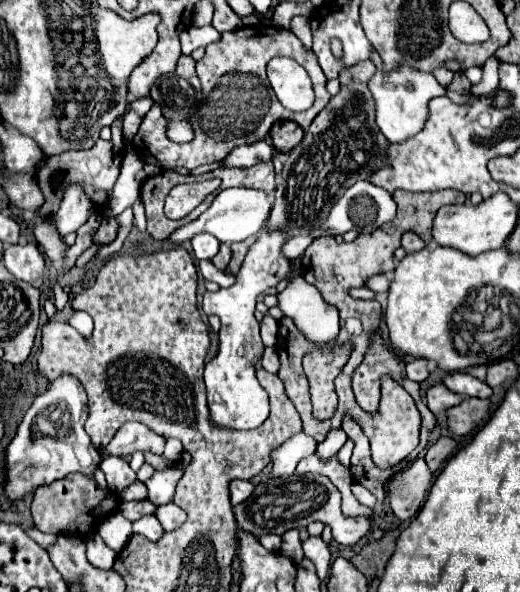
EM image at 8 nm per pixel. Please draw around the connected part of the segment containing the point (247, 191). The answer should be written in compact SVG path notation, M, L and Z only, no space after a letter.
M228 188L228 190L222 190L216 196L212 206L198 220L178 228L168 240L172 244L182 244L186 240L192 240L200 232L210 232L224 244L242 242L248 236L254 236L254 234L258 234L258 230L264 228L264 224L266 224L266 220L270 216L270 210L272 210L272 200L270 200L270 196L266 192L254 190L254 188Z

